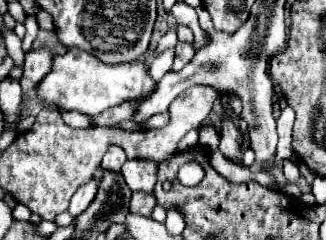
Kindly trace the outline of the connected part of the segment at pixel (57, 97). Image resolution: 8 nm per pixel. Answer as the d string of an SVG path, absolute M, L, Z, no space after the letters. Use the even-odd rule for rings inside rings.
M70 48L62 56L54 56L52 70L36 86L36 98L46 104L56 104L62 110L76 110L88 116L98 116L106 108L112 108L124 100L138 100L148 96L156 88L156 82L148 76L144 62L132 62L128 66L112 66L100 62L96 56Z

